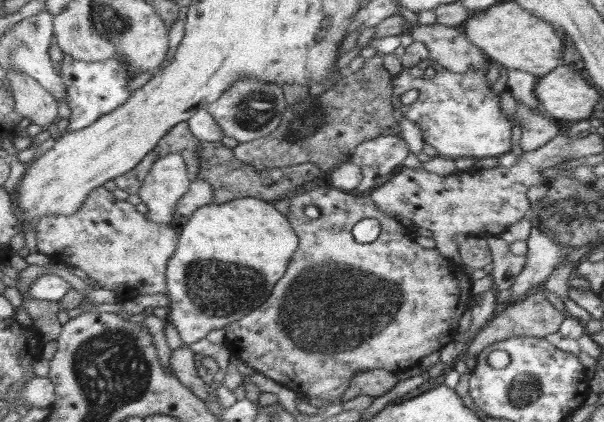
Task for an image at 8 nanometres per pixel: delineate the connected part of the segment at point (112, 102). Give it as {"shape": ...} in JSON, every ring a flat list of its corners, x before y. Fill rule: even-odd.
{"shape":[[65,54,60,63,60,76,66,88,67,104,71,110,67,132,82,130,94,124,101,116,124,104,132,94,127,85,136,74,130,74,128,66,120,58,108,58,104,62,84,62,74,60,72,56]]}

